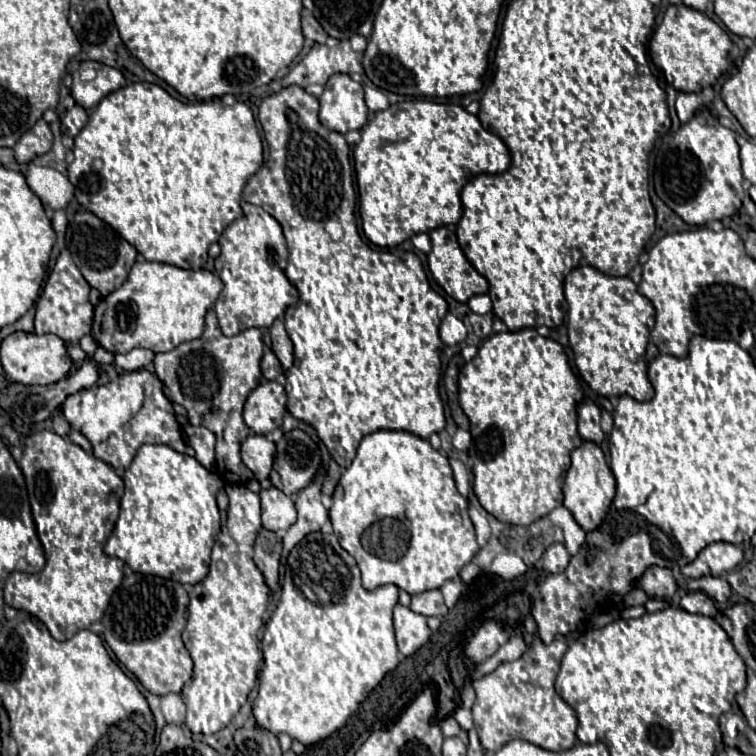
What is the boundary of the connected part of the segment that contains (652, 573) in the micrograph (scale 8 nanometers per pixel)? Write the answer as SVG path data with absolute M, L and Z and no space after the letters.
M656 566L646 570L646 574L642 576L642 582L638 582L638 586L642 590L646 590L646 594L650 598L672 598L678 590L678 582L676 582L672 570L662 570Z

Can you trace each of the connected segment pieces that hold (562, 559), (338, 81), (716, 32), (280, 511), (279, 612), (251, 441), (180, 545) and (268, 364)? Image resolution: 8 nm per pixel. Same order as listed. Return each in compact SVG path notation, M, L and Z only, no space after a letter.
M554 542L544 552L544 568L550 572L562 572L568 566L570 554L562 542Z
M334 74L320 96L320 122L328 130L346 134L360 130L368 120L364 88L348 74Z
M684 4L668 6L664 20L656 27L648 46L650 58L678 92L700 92L712 86L722 72L731 67L733 59L729 52L732 40L714 20L696 8Z
M268 488L260 492L262 500L262 526L274 532L288 530L296 522L294 502L282 494L278 488Z
M314 532L302 538L290 552L288 566L290 580L284 580L280 602L262 636L264 668L258 698L252 704L252 716L256 726L276 736L286 732L292 740L310 746L342 728L380 680L398 666L400 660L392 628L392 608L398 604L398 588L386 584L374 592L364 590L354 558L342 550L334 534Z
M250 434L242 442L242 462L254 472L254 477L259 482L266 480L272 470L274 450L274 442L266 440L260 434Z
M142 444L124 476L124 496L120 502L120 518L104 550L112 558L124 560L134 572L152 574L180 584L194 586L206 578L210 568L210 552L214 538L220 530L220 512L216 508L216 494L224 488L224 482L208 472L198 460L188 454L180 454L164 444Z
M270 350L264 352L260 368L262 368L262 376L264 376L266 380L278 380L278 378L282 376L282 366L280 366L278 358L276 358Z

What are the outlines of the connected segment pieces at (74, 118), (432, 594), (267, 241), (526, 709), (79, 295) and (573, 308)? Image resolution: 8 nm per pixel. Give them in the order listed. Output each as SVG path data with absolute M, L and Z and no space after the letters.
M74 106L72 110L68 110L61 121L61 130L64 134L71 137L78 135L78 132L84 128L88 120L88 114L82 106Z
M428 590L428 592L412 596L410 608L422 616L442 616L444 614L444 600L442 600L440 590Z
M244 202L242 216L226 226L218 244L222 252L214 260L214 268L224 288L216 300L216 316L226 336L236 336L246 328L272 326L286 308L298 302L298 290L294 290L284 274L288 250L282 226L262 207Z
M532 616L524 618L528 634L528 652L514 662L500 664L492 674L474 682L476 702L474 702L474 726L482 748L496 752L510 740L528 740L544 750L568 750L576 742L576 712L556 694L554 680L558 674L560 660L566 652L566 644L554 640L552 644L542 644L534 640L536 622Z
M62 250L54 270L50 272L46 286L42 290L42 296L36 304L36 318L34 318L34 326L36 326L36 334L54 334L58 338L64 340L66 348L68 348L68 356L74 364L82 362L84 354L80 348L80 338L84 334L90 332L92 328L92 314L94 314L94 306L88 300L90 294L90 284L84 280L84 276L80 274L80 270L76 268L76 264L70 258L68 250Z
M592 266L574 268L564 282L568 300L568 339L582 380L600 396L632 396L648 402L654 388L646 374L646 344L654 326L654 306L638 294L630 278L614 278Z

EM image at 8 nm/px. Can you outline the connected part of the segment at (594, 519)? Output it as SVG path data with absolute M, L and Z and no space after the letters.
M582 440L582 444L572 450L572 466L564 480L564 506L574 514L576 522L584 530L594 530L598 522L602 522L602 518L606 516L606 510L614 498L614 490L616 482L606 464L602 448L594 442Z

